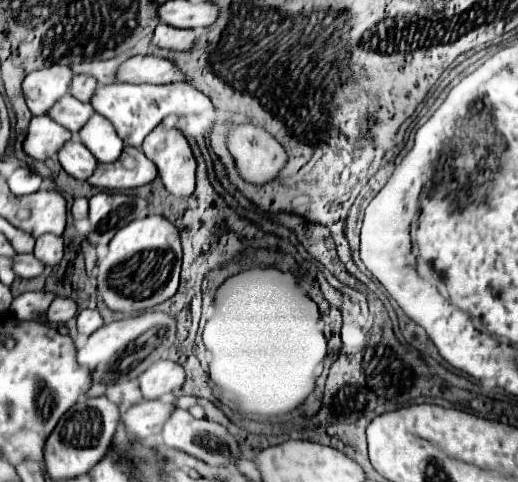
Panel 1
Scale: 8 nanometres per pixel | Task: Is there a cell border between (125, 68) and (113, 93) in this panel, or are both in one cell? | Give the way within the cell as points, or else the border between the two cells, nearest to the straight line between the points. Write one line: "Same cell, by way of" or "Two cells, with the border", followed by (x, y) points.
Two cells, with the border (117, 80), (120, 83), (146, 85), (181, 83), (186, 81)

